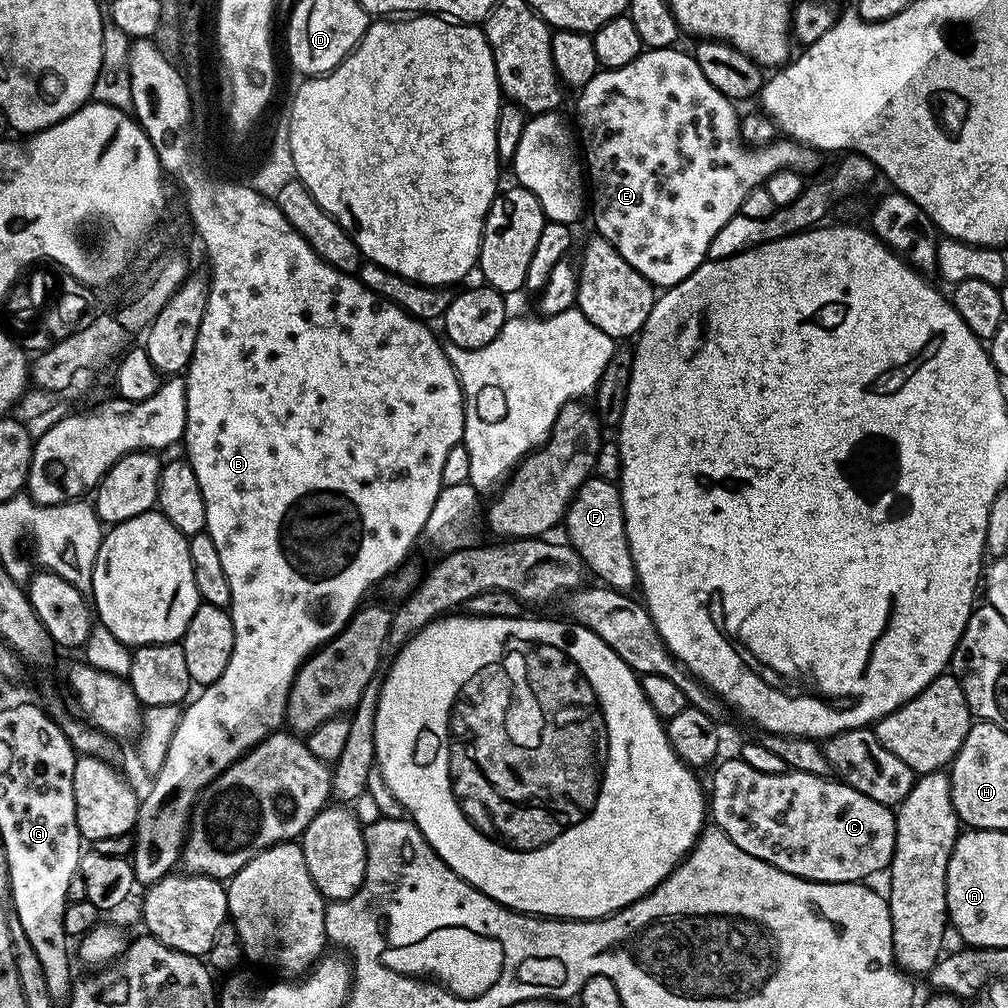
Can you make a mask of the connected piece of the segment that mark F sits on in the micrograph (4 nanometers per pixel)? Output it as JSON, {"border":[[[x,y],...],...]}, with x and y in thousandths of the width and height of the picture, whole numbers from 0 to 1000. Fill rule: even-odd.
{"border":[[[586,471],[563,499],[558,524],[563,527],[563,539],[575,551],[580,564],[592,571],[600,583],[609,583],[613,587],[626,588],[632,582],[629,554],[623,545],[621,518],[617,506],[617,494],[614,483],[608,477],[598,476],[596,472]]]}

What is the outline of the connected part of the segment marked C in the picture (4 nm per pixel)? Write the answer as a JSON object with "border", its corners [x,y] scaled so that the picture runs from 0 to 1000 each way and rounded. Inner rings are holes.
{"border":[[[733,752],[718,754],[705,763],[704,810],[740,847],[756,851],[780,867],[811,873],[816,877],[848,877],[882,860],[889,838],[889,807],[882,799],[867,796],[832,772],[796,768],[785,764],[776,768],[756,768]]]}

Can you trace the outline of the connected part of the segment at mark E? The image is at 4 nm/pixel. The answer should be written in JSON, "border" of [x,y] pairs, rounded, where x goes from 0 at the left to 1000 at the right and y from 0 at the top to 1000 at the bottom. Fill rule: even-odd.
{"border":[[[671,46],[644,48],[621,65],[593,69],[589,77],[585,77],[585,81],[581,81],[581,85],[574,88],[572,95],[575,96],[571,99],[571,119],[569,118],[570,126],[573,128],[573,139],[577,144],[577,159],[581,164],[581,175],[585,180],[585,214],[587,210],[587,218],[591,221],[590,229],[606,240],[609,248],[613,248],[613,252],[617,252],[617,256],[621,256],[621,260],[625,260],[625,264],[629,264],[629,268],[637,272],[637,276],[641,276],[655,288],[667,286],[673,280],[677,280],[682,274],[688,272],[688,268],[692,268],[694,262],[703,257],[702,249],[708,232],[712,232],[712,228],[716,228],[716,224],[720,224],[724,216],[735,213],[737,206],[734,205],[745,196],[746,189],[753,183],[754,186],[761,184],[764,173],[772,173],[772,169],[781,167],[795,173],[803,173],[802,171],[809,169],[810,155],[812,156],[811,148],[781,137],[771,137],[765,143],[753,145],[739,143],[734,138],[731,104],[721,99],[712,89],[708,89],[704,81],[700,81],[700,73],[692,69],[689,55],[683,53],[682,56],[673,49],[674,47]]]}

